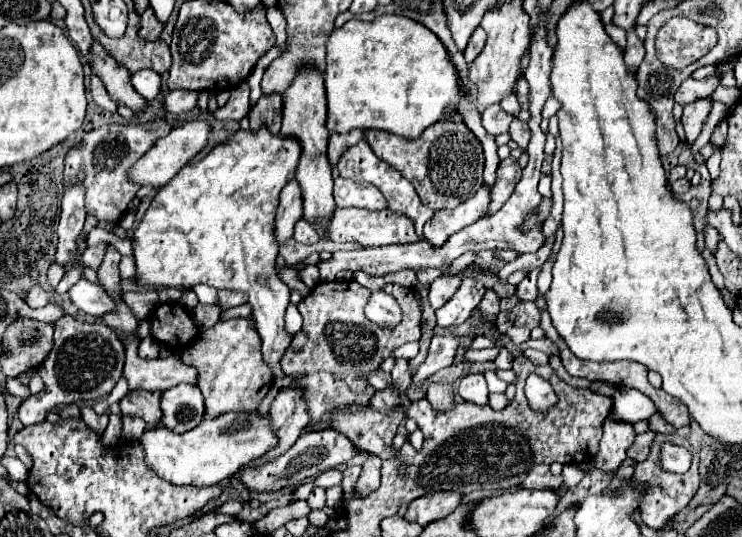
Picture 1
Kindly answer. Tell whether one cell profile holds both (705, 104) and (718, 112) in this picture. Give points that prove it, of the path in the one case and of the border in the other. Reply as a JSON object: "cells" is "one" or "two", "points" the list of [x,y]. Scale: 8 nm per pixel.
{"cells":"two","points":[[689,145],[691,145],[700,136],[704,123],[706,122],[710,114],[710,111],[712,110],[713,102]]}

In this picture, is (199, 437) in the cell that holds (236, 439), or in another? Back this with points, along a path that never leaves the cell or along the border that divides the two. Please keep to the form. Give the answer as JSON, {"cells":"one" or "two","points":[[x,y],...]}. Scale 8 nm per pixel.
{"cells":"one","points":[[225,438]]}

